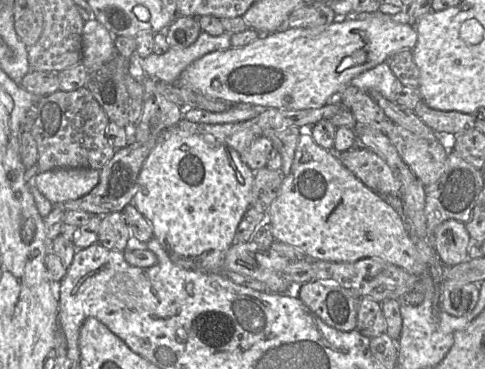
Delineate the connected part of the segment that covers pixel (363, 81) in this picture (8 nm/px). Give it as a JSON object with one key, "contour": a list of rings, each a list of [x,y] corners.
{"contour":[[[388,63],[361,73],[351,81],[351,85],[363,92],[378,92],[395,104],[398,104],[397,97],[403,88]]]}

